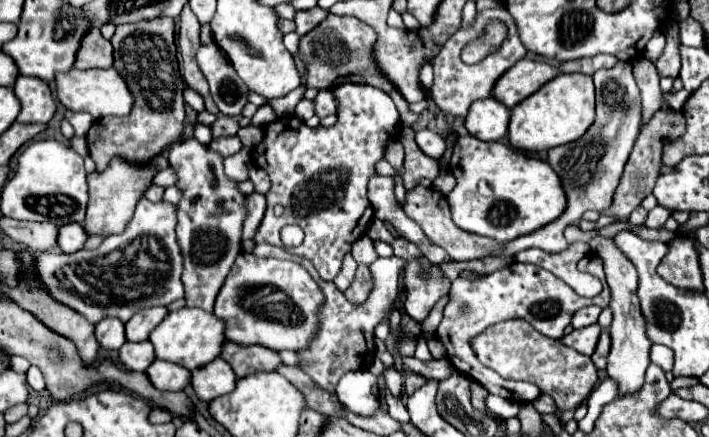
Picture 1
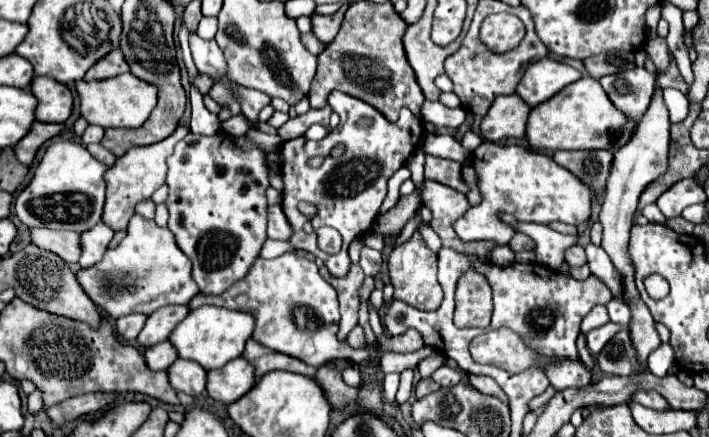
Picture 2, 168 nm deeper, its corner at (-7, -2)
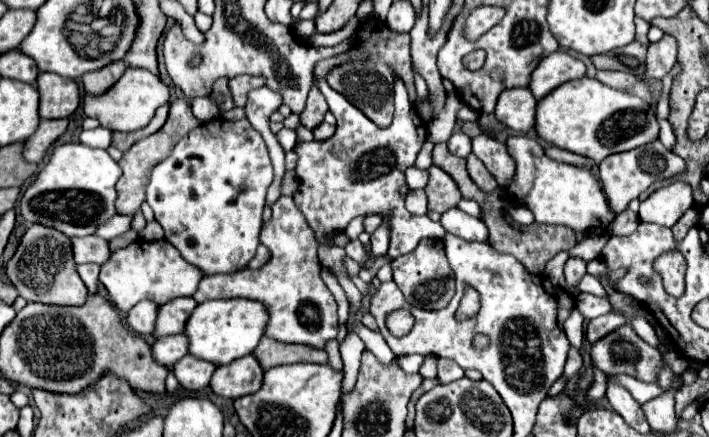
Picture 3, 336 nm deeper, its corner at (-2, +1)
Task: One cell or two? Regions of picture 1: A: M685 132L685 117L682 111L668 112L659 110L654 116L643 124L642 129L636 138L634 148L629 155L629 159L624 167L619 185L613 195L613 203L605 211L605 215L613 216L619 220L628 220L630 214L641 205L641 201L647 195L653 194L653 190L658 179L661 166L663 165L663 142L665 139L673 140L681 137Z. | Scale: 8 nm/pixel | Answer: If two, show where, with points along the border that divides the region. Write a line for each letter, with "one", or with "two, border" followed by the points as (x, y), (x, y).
A: one

